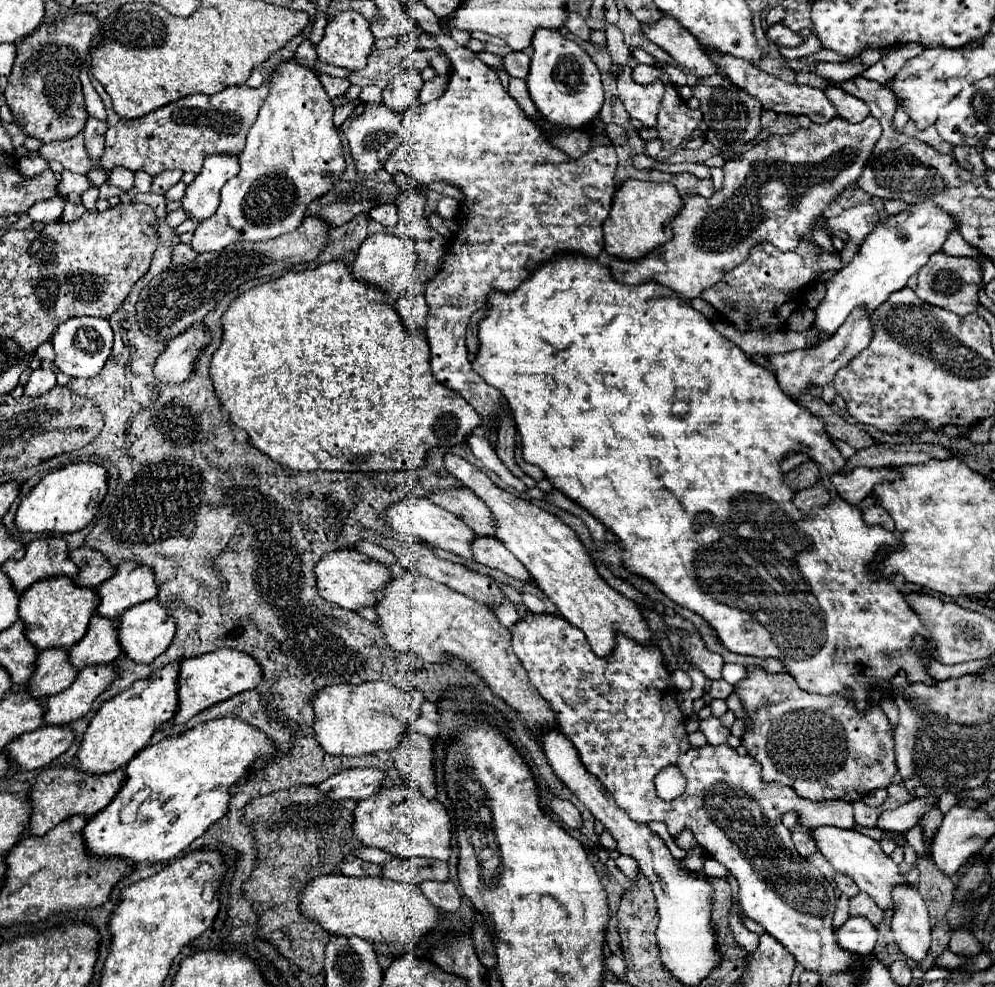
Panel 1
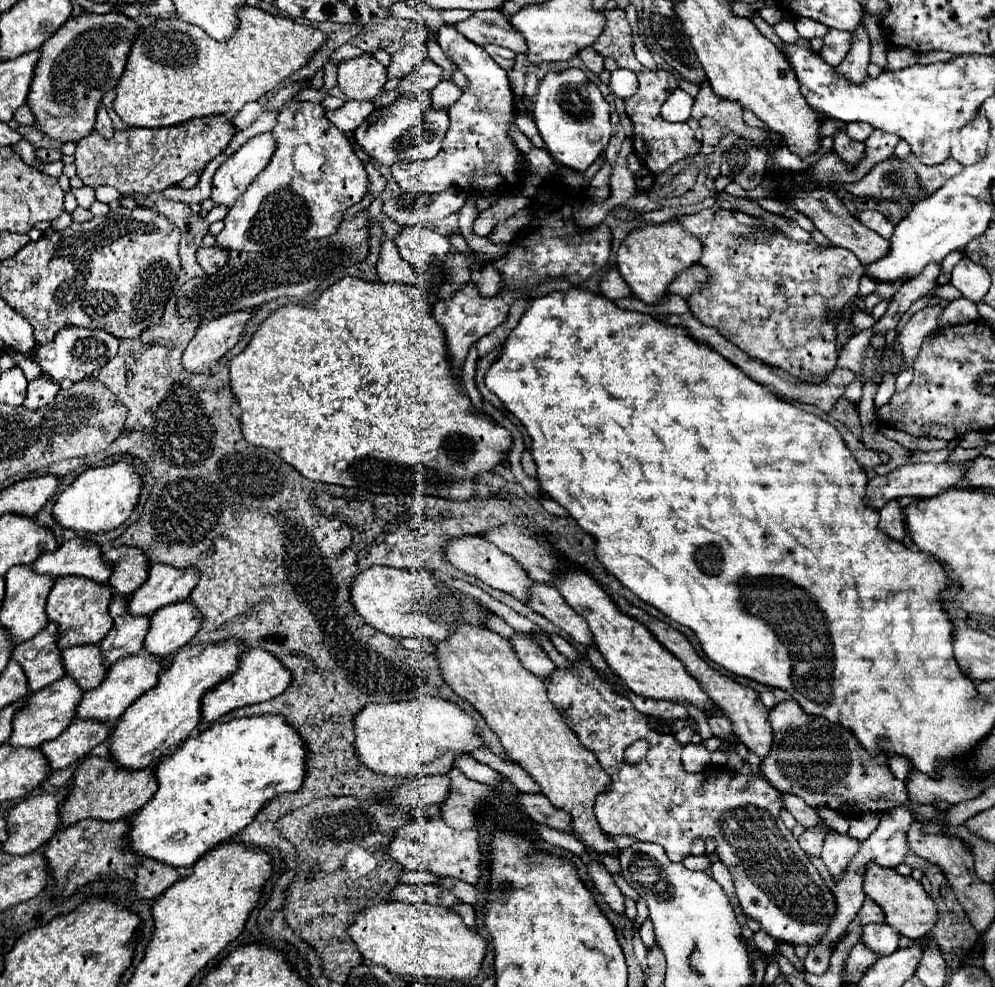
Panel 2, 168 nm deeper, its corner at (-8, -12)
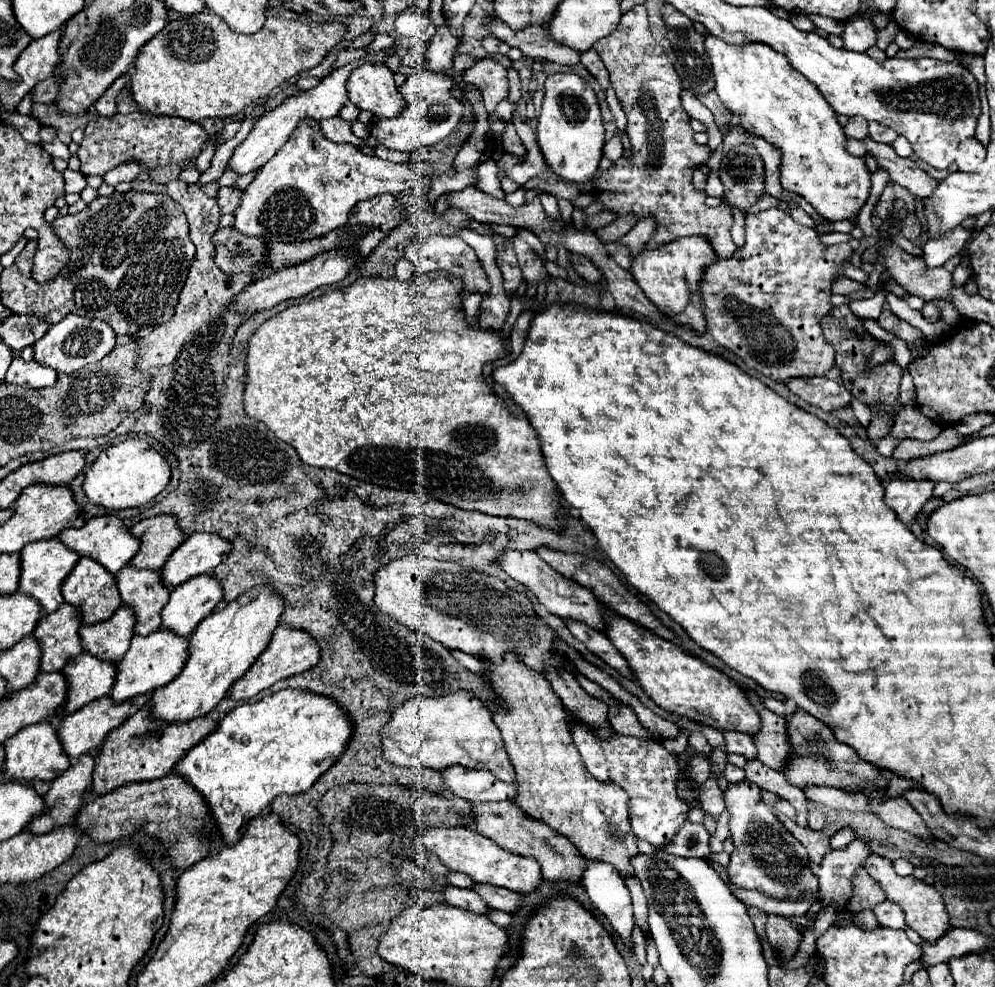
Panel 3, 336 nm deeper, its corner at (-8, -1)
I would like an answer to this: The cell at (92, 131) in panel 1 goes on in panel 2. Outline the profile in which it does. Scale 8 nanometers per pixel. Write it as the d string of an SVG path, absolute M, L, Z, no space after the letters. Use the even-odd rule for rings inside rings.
M101 105L99 111L97 111L95 131L97 131L99 135L103 135L103 137L113 137L113 133L115 133L115 129L113 129L113 125L111 125L111 117L109 117L109 113L107 113L107 109L105 109L103 105Z

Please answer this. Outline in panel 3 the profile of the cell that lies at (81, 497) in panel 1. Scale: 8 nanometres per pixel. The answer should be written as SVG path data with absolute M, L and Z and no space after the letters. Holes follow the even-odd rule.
M127 438L125 442L115 444L99 454L99 458L85 472L83 492L85 500L93 506L107 510L127 510L153 500L167 486L169 476L171 468L157 450L153 450L145 440Z

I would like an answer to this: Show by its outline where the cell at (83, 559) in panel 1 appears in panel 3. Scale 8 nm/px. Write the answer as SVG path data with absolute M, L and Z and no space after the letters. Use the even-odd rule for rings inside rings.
M153 516L131 526L131 534L139 540L139 550L131 558L131 566L159 570L169 554L179 546L187 536L177 528L173 516Z

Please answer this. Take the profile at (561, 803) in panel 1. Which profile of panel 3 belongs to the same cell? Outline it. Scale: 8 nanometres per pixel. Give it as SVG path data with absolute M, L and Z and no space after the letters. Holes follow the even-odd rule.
M457 690L447 696L417 696L399 706L381 730L381 746L387 762L395 766L425 766L443 770L453 764L467 768L487 768L495 778L515 786L515 770L503 746L499 728L493 724L491 710L471 692Z

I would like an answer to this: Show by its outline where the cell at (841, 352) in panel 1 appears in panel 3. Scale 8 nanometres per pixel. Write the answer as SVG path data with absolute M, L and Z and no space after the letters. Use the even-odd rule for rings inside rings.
M957 226L955 230L949 230L939 240L927 240L923 246L923 260L927 268L939 268L949 258L957 256L961 248L965 246L965 240L971 232L967 232L963 226Z

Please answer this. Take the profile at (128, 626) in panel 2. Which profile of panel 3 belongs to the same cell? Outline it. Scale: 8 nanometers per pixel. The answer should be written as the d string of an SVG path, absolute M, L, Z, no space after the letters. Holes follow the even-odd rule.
M125 566L117 574L117 586L121 594L121 606L129 606L135 616L133 634L147 636L161 628L161 608L165 606L169 592L161 584L157 570L137 570Z

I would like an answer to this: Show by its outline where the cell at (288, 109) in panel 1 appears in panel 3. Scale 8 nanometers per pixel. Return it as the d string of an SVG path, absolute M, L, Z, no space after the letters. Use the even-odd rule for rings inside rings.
M305 118L295 128L291 138L281 146L281 150L257 172L253 182L243 190L239 206L233 212L235 216L233 226L241 234L259 236L265 242L299 242L299 240L319 238L335 230L337 226L343 226L357 202L373 198L383 192L399 194L403 190L409 190L417 186L431 172L433 168L425 164L395 164L381 160L377 156L367 156L353 144L331 142L321 132L319 122L311 122L311 118Z

